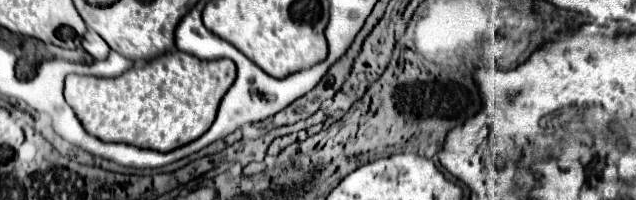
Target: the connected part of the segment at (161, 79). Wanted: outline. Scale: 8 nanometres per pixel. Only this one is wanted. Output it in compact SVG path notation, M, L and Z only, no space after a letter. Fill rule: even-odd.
M176 51L160 55L148 61L140 69L130 69L116 79L100 79L100 77L84 77L84 75L68 75L66 77L66 91L64 97L68 105L74 109L76 117L80 119L82 127L98 137L100 141L114 141L114 143L128 143L142 149L154 151L170 151L190 141L202 137L216 119L218 105L230 85L236 79L236 65L230 59L218 61L202 61L194 55Z

